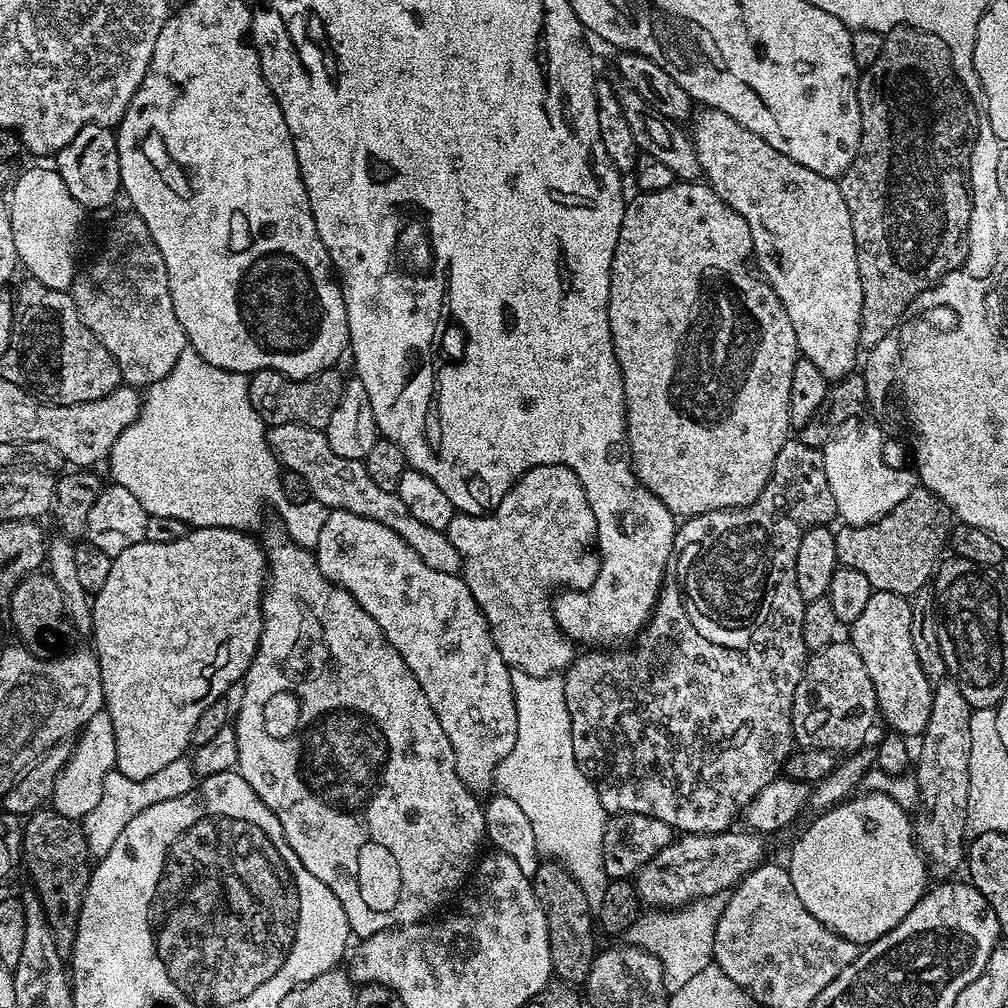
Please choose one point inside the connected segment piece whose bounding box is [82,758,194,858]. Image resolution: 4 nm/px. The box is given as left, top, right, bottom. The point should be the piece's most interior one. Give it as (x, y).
(123, 798)

